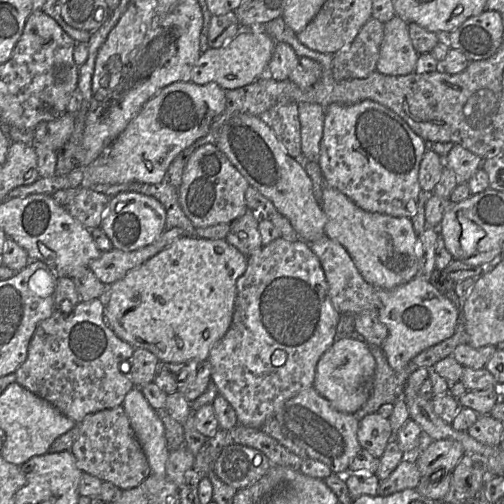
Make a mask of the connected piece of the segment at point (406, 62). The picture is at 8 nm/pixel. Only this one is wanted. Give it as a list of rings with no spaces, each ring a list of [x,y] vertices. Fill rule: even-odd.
[[[395,15],[384,23],[376,71],[388,76],[408,75],[415,72],[419,56],[412,45],[406,21]]]

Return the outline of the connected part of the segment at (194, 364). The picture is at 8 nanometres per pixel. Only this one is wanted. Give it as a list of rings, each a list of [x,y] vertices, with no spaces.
[[[208,359],[189,361],[178,375],[178,391],[193,402],[206,391],[212,380],[212,367]]]

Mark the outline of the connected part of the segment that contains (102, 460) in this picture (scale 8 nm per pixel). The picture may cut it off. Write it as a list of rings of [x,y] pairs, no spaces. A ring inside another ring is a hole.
[[[122,405],[90,413],[76,425],[79,435],[70,451],[83,473],[110,482],[121,490],[134,488],[151,475],[148,459]]]

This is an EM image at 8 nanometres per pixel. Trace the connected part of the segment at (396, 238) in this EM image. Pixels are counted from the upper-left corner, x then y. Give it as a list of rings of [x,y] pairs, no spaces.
[[[324,183],[325,234],[349,253],[364,280],[378,290],[391,290],[419,275],[418,236],[411,218],[364,211],[343,193]]]

